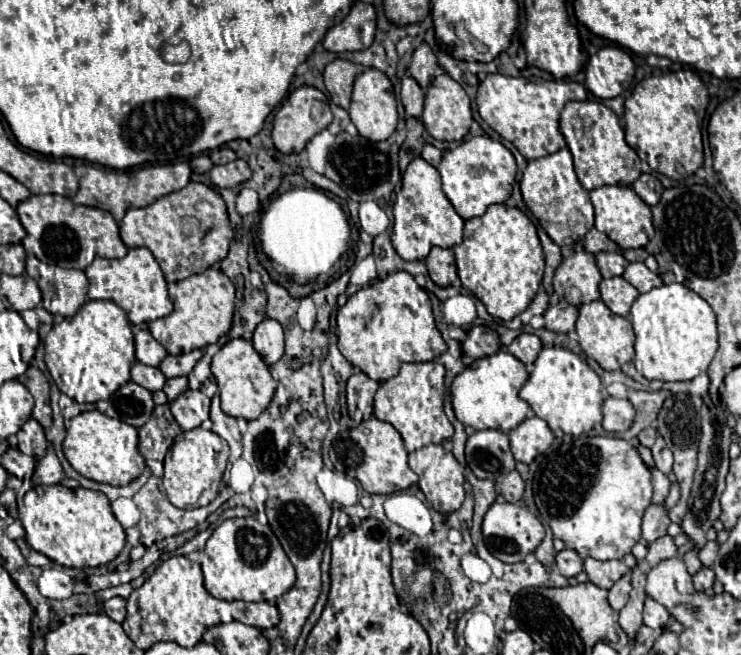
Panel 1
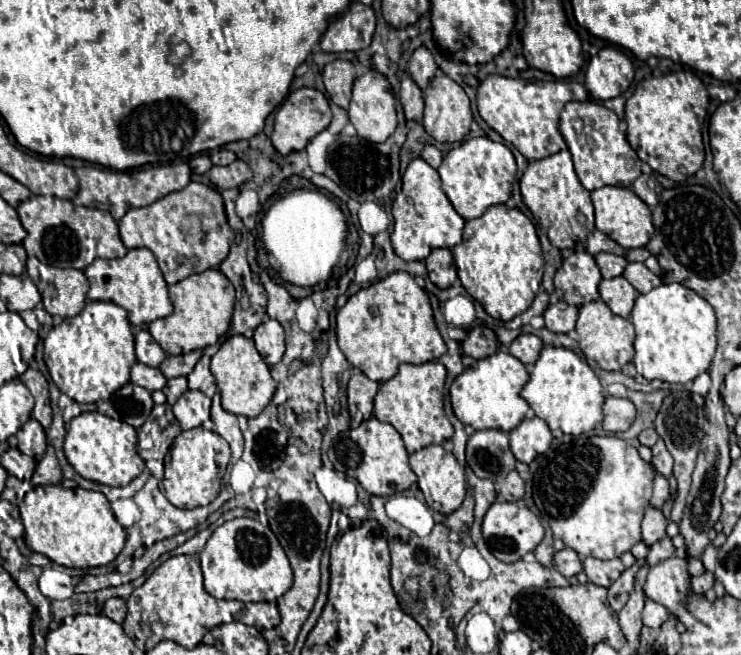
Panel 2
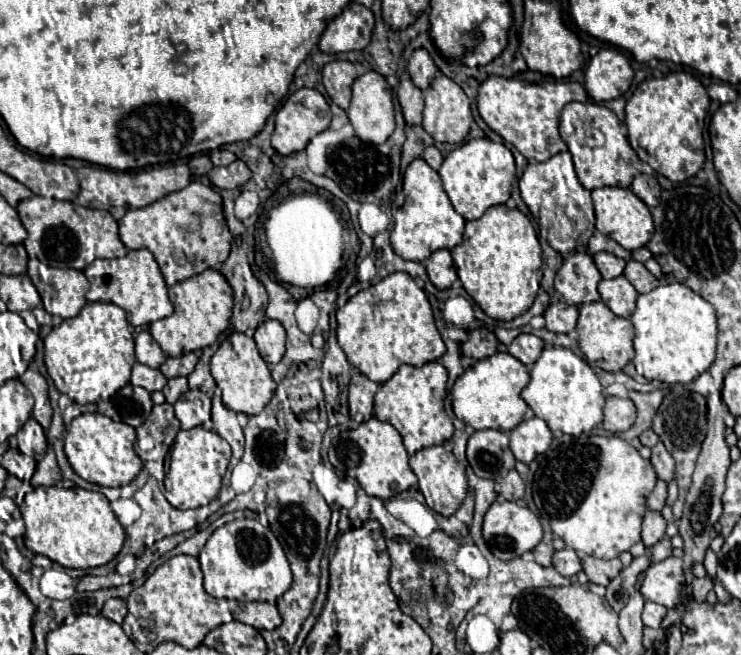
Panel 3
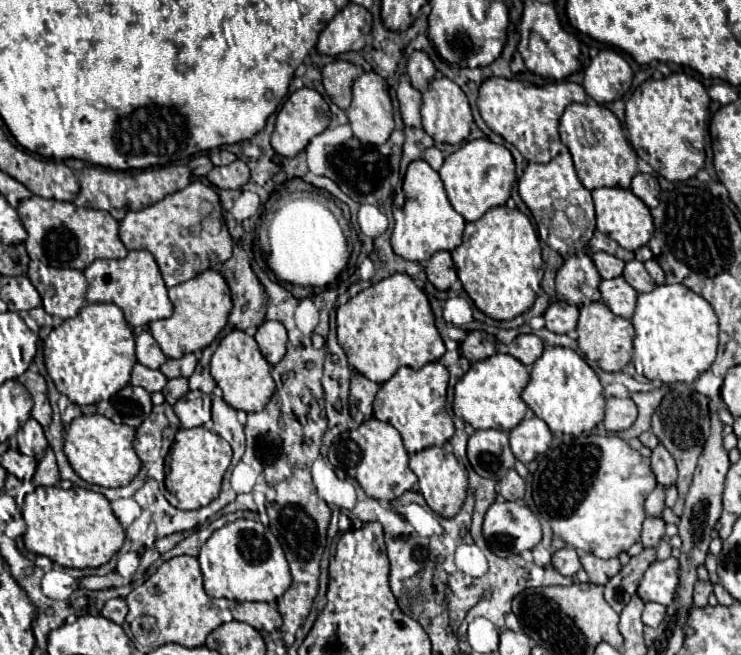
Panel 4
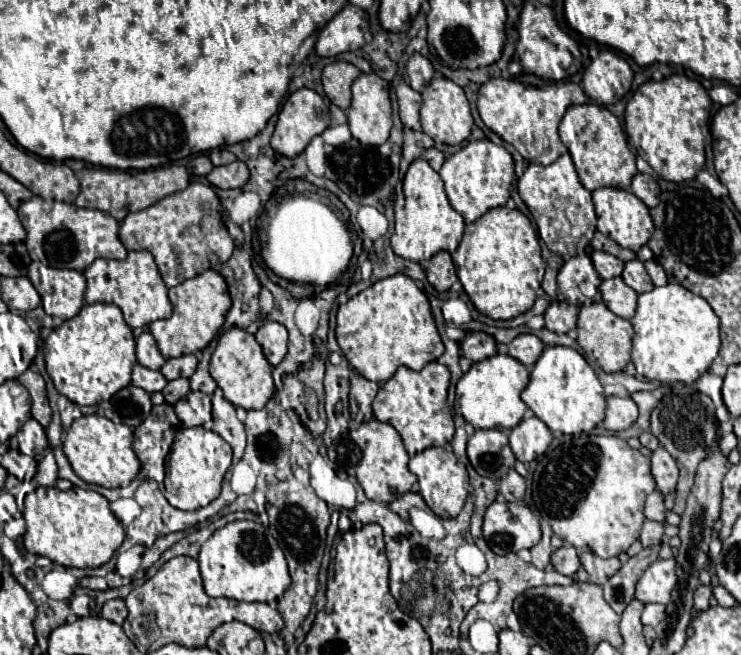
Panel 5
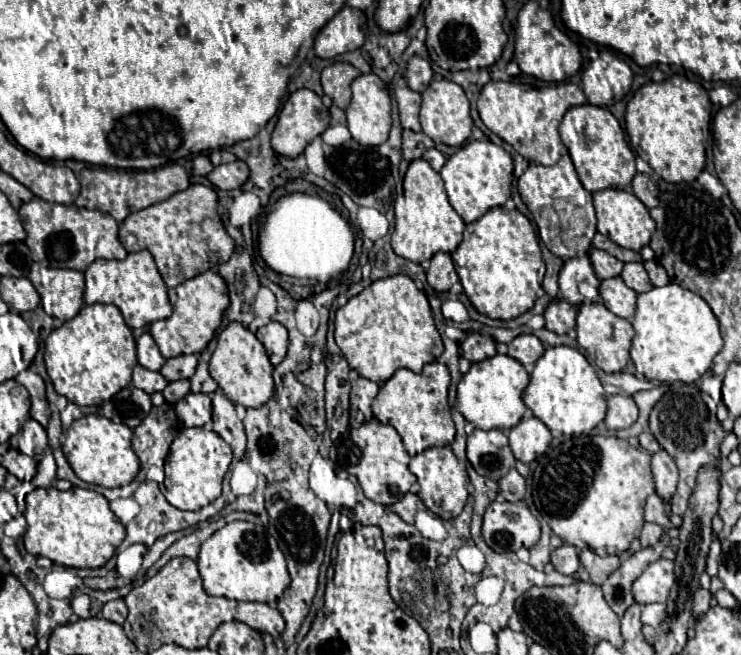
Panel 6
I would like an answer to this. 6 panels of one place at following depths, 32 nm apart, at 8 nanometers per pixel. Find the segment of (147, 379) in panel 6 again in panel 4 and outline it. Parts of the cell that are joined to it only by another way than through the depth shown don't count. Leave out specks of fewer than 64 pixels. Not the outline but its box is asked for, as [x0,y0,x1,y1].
[130,364,166,392]

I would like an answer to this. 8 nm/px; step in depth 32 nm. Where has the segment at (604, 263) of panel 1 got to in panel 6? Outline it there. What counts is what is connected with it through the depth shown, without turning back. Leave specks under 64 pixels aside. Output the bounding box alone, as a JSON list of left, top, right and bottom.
[590,248,624,280]

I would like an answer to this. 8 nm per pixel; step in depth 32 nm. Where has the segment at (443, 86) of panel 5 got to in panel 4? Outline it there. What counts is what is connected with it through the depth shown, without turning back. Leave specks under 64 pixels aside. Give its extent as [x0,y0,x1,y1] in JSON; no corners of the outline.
[422,76,474,144]

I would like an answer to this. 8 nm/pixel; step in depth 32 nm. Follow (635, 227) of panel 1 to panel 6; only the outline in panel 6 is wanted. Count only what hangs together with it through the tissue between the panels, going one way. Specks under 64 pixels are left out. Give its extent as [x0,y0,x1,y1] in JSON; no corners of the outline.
[594,188,656,250]

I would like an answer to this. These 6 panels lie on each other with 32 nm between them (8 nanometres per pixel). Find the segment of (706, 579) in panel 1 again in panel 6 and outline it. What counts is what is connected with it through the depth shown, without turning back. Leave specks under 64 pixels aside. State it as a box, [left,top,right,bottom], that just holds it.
[692,588,712,622]

